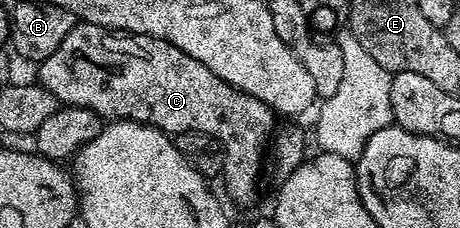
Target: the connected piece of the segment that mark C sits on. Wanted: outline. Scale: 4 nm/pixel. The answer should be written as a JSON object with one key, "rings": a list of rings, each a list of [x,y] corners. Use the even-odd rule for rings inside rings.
{"rings":[[[78,21],[68,33],[68,37],[64,37],[64,41],[56,45],[56,53],[37,64],[36,71],[37,82],[44,89],[48,89],[48,93],[55,95],[59,104],[83,107],[96,112],[106,121],[131,119],[134,123],[147,123],[148,126],[158,127],[171,136],[183,135],[186,131],[211,135],[222,144],[226,152],[224,180],[226,179],[226,191],[230,194],[231,201],[246,207],[257,197],[262,146],[265,143],[267,146],[275,130],[276,112],[264,101],[237,91],[235,87],[228,85],[228,81],[216,77],[216,73],[212,73],[208,65],[200,65],[196,57],[188,57],[188,53],[176,49],[176,45],[147,35],[115,33],[108,27]]]}

